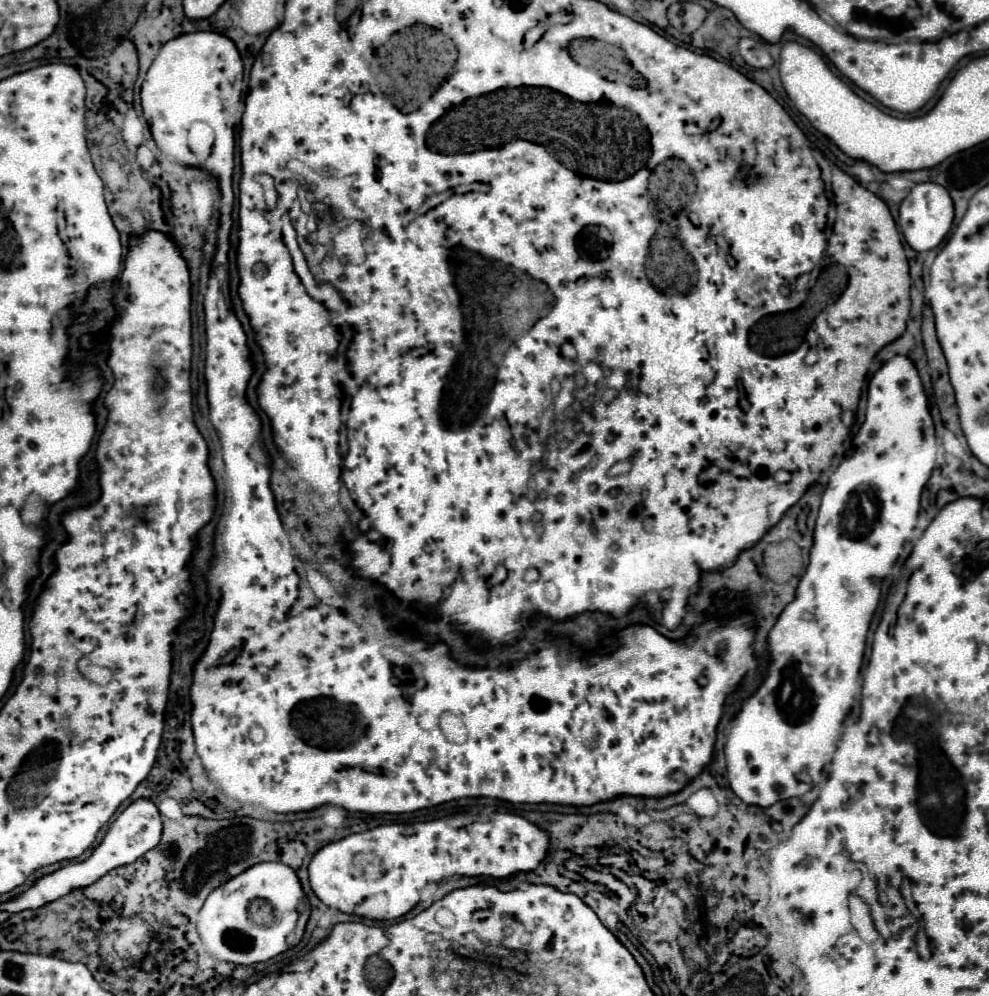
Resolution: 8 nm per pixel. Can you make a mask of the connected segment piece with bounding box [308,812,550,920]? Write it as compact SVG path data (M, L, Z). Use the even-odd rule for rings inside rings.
M496 812L490 814L490 818L478 815L476 820L486 824L474 822L468 814L458 813L448 818L451 826L444 820L432 820L384 824L362 834L350 834L316 852L308 866L310 886L314 894L330 908L370 920L394 920L418 904L420 890L428 882L438 882L440 878L454 874L508 878L514 872L534 870L548 850L548 834L522 816ZM378 858L384 866L384 874L380 878L378 874L382 866ZM350 864L354 874L356 866L364 868L364 876L368 880L354 878L350 874Z

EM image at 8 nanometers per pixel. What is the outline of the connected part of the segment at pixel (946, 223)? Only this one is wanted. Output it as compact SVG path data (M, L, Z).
M934 182L916 184L900 204L900 220L898 220L898 224L900 224L900 230L906 236L906 242L916 252L928 252L928 250L936 248L946 238L946 234L950 232L952 220L954 220L952 198L950 198L948 190L944 190L944 186L934 184Z

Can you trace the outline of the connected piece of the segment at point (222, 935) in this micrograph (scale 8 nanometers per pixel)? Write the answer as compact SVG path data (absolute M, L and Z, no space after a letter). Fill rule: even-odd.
M262 862L244 870L244 874L230 878L224 886L218 886L206 898L198 914L198 934L204 944L204 950L210 956L234 964L256 964L256 962L270 960L286 952L288 948L296 946L304 936L308 916L310 916L310 902L302 892L296 872L282 862Z

